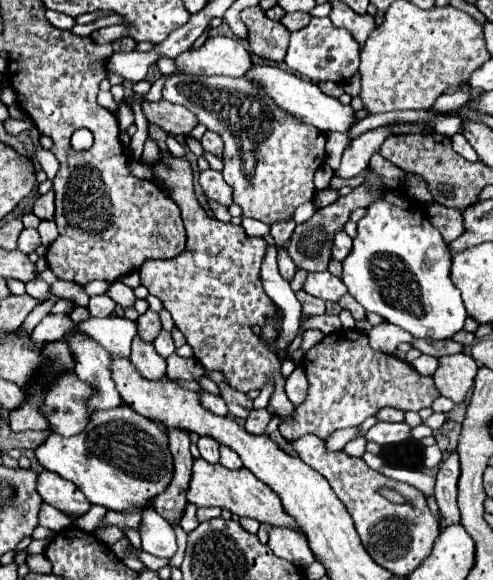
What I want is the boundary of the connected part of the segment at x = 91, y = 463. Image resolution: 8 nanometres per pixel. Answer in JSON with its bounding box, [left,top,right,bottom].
[36,405,174,511]

